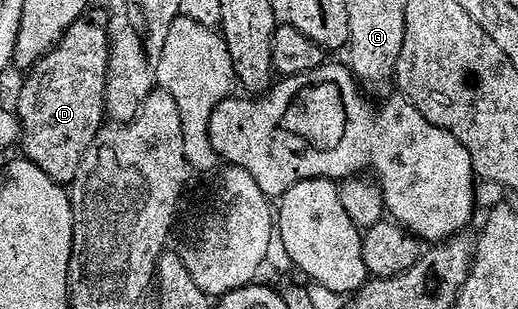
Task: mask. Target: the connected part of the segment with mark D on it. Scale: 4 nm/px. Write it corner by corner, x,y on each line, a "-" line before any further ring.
80,18
72,22
72,26
58,39
57,44
33,65
32,70
25,73
26,81
18,92
16,115
21,155
36,166
40,166
40,170
44,170
48,178
63,186
69,185
70,179
80,166
80,158
84,158
88,146
94,141
95,134
104,124
102,99
108,74
110,40
106,36
105,23
98,21
97,24
94,20
86,19

